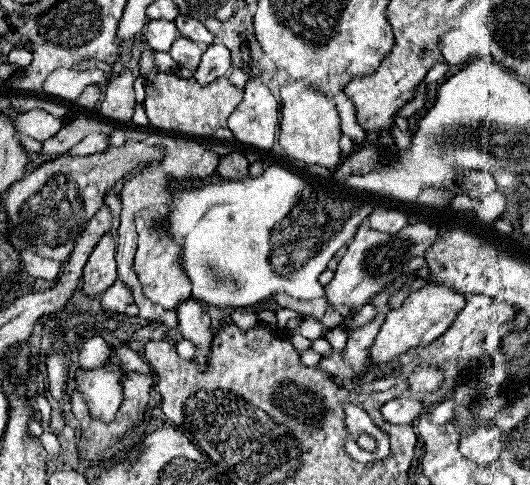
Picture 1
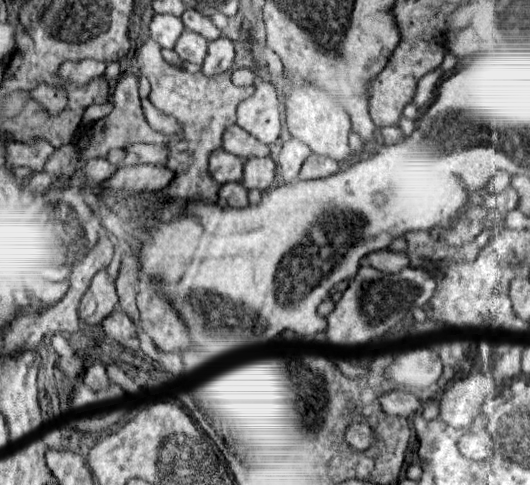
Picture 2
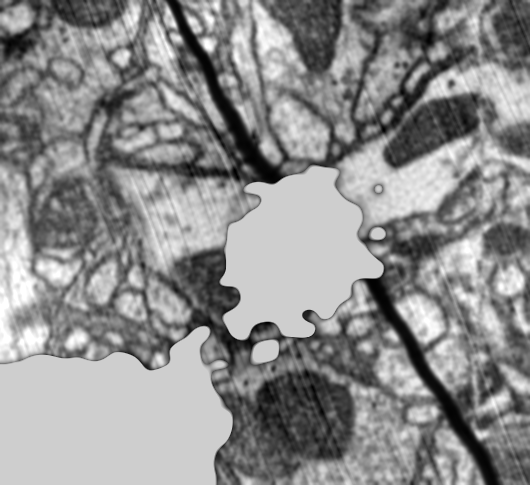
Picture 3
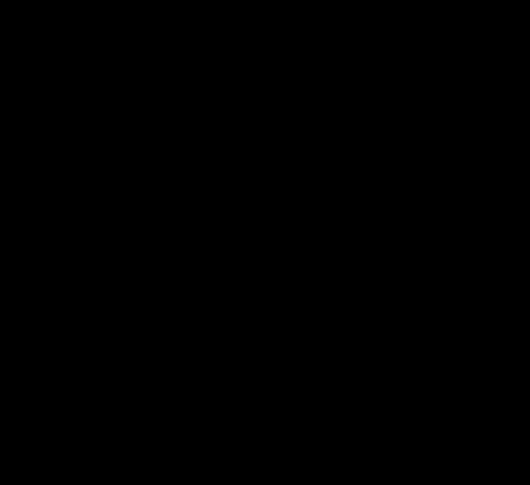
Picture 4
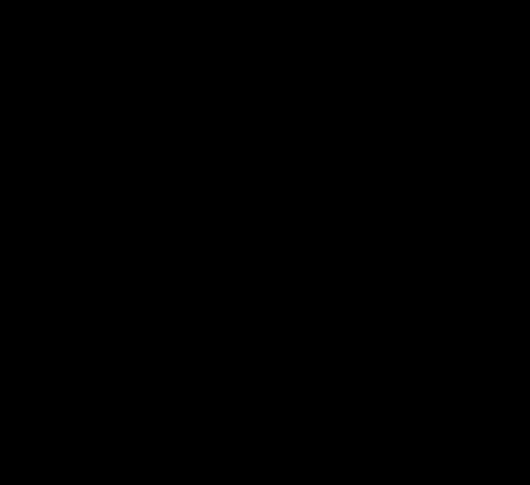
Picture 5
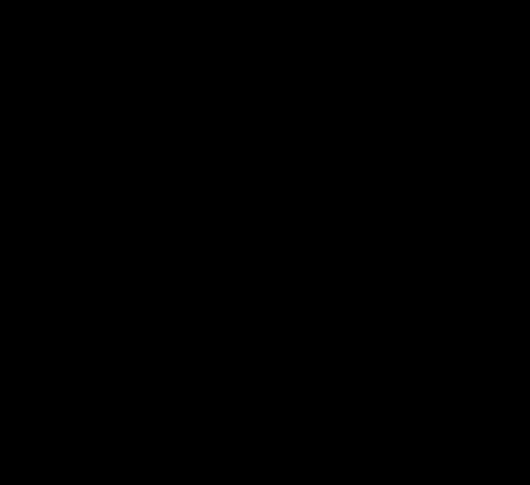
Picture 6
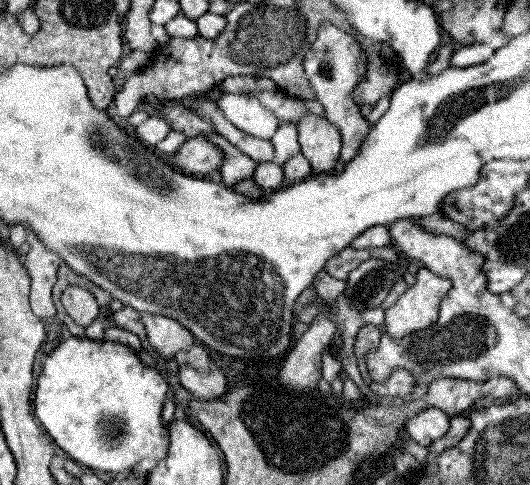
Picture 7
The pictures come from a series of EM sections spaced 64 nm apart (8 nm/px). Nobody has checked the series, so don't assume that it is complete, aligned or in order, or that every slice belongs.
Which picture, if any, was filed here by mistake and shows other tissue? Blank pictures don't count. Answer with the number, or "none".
none

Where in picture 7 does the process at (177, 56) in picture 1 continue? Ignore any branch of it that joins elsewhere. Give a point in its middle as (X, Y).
(180, 27)

